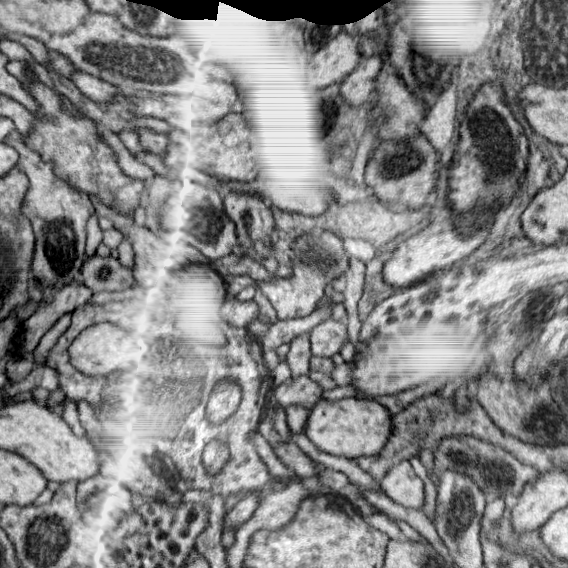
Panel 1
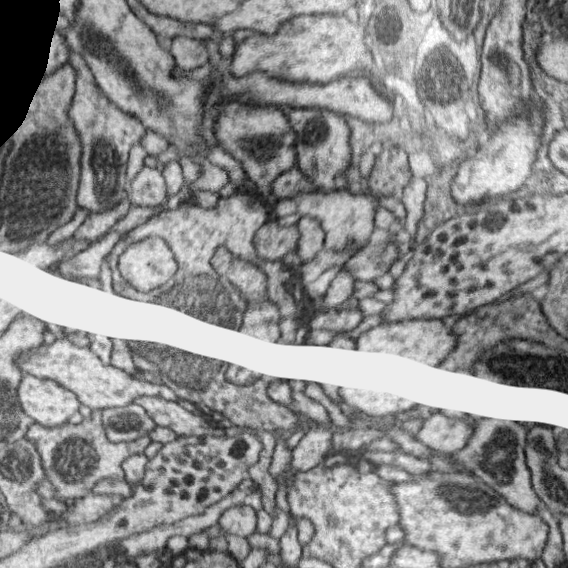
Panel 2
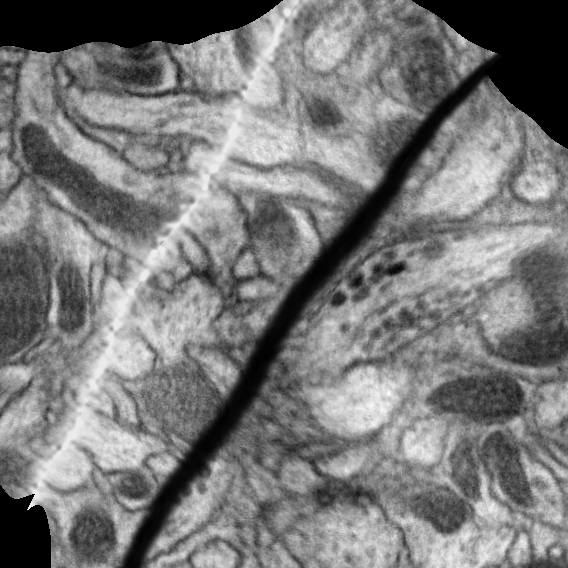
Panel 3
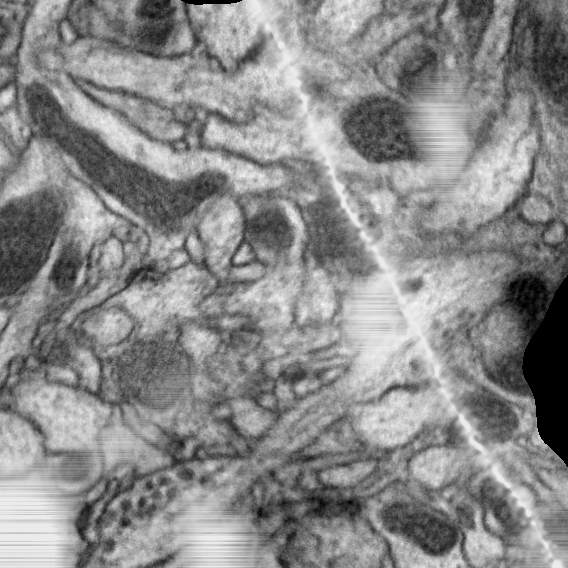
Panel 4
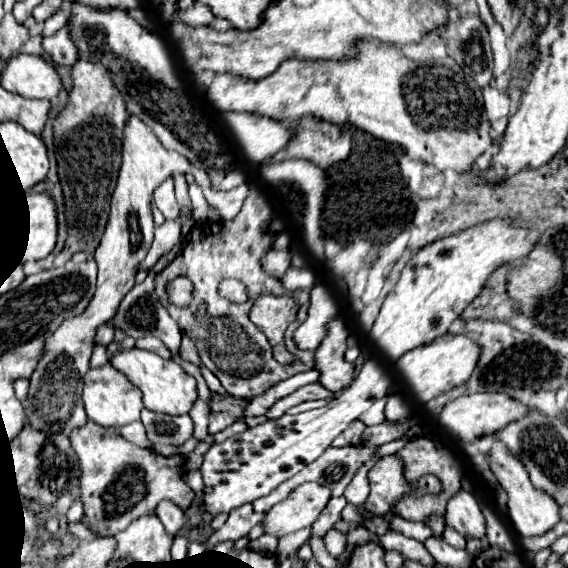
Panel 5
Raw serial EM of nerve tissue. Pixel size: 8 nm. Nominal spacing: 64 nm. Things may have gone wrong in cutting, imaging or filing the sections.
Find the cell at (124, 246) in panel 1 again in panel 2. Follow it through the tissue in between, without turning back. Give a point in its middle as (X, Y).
(173, 173)

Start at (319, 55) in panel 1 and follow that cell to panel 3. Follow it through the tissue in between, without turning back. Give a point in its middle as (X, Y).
(327, 49)

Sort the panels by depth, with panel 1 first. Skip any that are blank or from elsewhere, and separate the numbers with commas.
1, 2, 3, 4, 5

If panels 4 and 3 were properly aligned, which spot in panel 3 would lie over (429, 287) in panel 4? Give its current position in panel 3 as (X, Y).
(413, 270)

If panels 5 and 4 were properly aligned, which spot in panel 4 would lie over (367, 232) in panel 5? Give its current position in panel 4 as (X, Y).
(351, 265)

